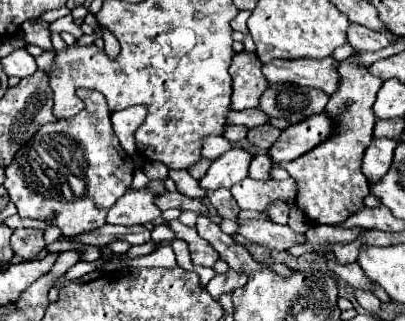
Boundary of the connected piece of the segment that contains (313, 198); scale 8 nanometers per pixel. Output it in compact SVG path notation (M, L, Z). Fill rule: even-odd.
M342 61L338 75L338 91L330 95L326 107L326 115L332 117L334 123L334 133L302 157L280 165L290 173L290 177L294 177L298 185L296 205L302 209L304 217L316 225L344 223L350 215L364 209L364 197L370 193L370 183L362 173L362 157L368 149L368 143L374 139L372 129L376 117L372 113L372 105L382 81L370 75L366 67L356 67L348 61Z

